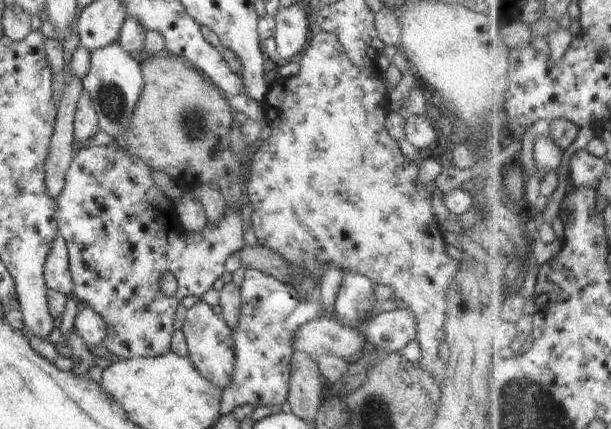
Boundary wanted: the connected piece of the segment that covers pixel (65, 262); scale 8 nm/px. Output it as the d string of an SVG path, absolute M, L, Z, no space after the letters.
M60 234L56 235L56 241L52 243L52 249L46 257L44 279L48 288L67 297L73 295L74 281L69 267L68 250Z

